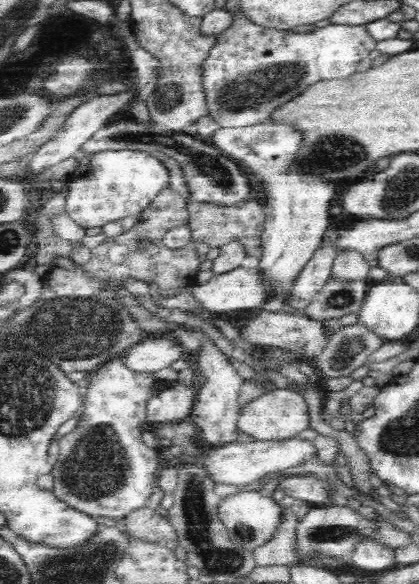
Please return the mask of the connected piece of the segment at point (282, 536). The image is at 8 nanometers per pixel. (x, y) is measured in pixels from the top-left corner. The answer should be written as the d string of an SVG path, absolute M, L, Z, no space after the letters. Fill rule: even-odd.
M281 507L281 520L275 533L268 539L268 542L258 546L253 551L256 566L285 566L300 562L296 555L295 530L298 524L296 515L290 509Z

